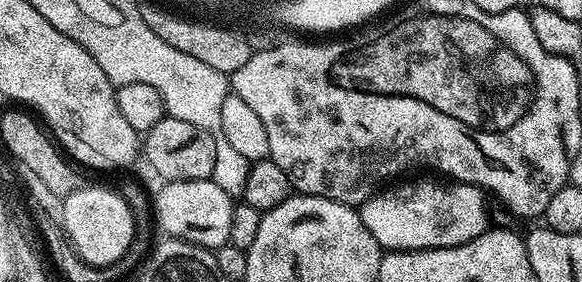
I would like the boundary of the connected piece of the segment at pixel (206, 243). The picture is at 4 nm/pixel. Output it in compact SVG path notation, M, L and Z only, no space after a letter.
M212 180L200 182L165 182L157 198L152 199L152 217L156 225L170 239L179 242L190 242L196 246L216 248L228 243L231 232L231 212L235 202L219 184Z

